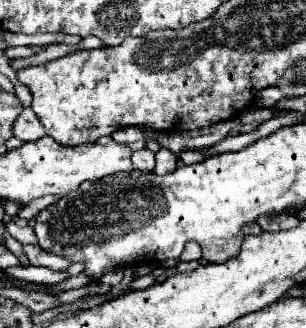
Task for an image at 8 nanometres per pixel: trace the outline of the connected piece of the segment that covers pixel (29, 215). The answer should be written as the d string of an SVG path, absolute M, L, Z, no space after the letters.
M45 196L42 198L35 199L30 203L26 204L18 213L18 217L21 219L25 219L27 221L31 219L35 219L38 213L50 206L52 202L52 196L50 201L50 196Z

